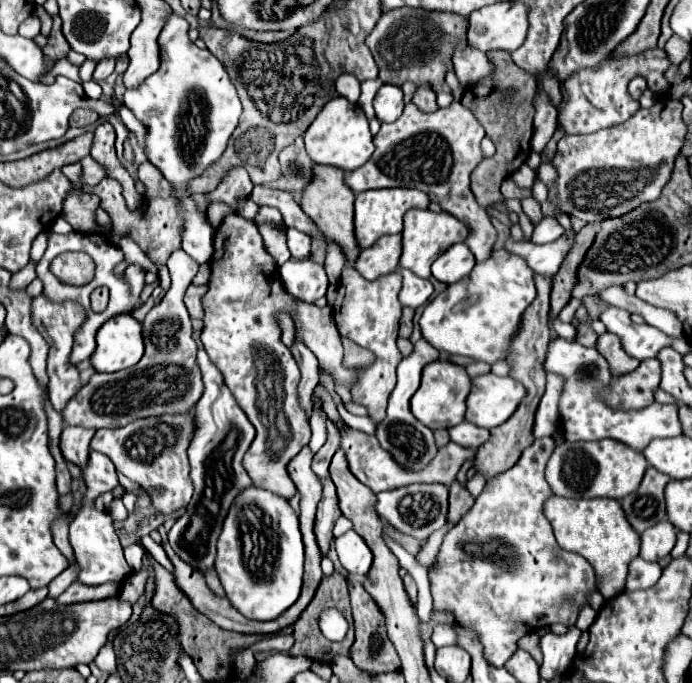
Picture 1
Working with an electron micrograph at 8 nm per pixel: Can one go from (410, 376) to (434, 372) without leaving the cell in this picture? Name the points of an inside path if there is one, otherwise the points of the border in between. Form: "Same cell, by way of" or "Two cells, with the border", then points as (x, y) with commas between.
Two cells, with the border (434, 432), (432, 429), (425, 427), (413, 415), (410, 402), (420, 387), (423, 369), (429, 363), (444, 357)

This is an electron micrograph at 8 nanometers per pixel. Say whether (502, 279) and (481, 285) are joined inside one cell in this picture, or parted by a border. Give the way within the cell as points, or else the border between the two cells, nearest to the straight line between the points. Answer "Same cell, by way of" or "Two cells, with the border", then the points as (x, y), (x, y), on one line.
Same cell, by way of (489, 277)

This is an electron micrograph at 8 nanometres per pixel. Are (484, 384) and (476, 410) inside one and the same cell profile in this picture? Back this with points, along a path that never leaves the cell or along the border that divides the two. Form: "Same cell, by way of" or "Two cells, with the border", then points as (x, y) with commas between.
Same cell, by way of (489, 398)

